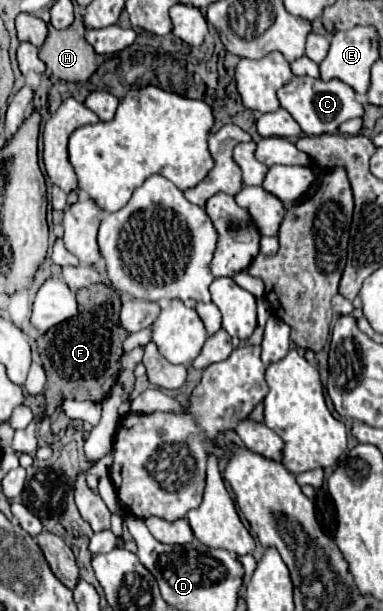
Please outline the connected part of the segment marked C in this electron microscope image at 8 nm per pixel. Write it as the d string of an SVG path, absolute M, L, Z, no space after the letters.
M308 75L304 77L292 77L286 85L278 89L278 101L280 105L294 117L294 121L300 125L300 129L306 135L324 135L324 133L338 133L340 123L362 117L364 109L356 101L356 93L352 87L342 83L340 79L312 79Z

